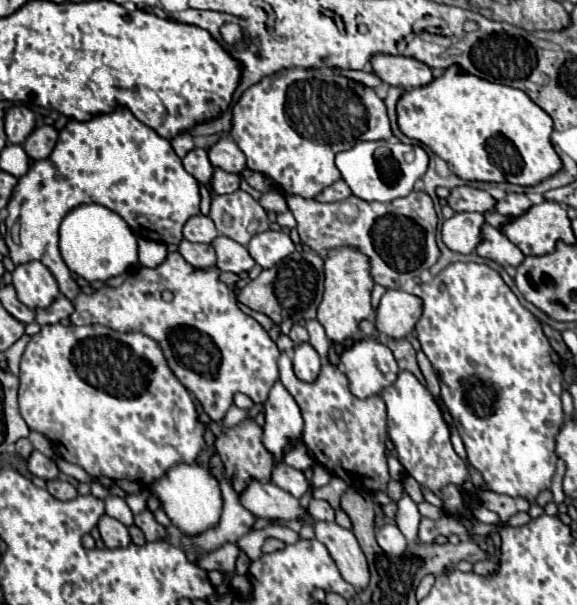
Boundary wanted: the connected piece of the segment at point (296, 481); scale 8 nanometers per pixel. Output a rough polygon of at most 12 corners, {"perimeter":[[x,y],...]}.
{"perimeter":[[285,462],[273,468],[271,482],[301,498],[309,488],[303,472]]}

